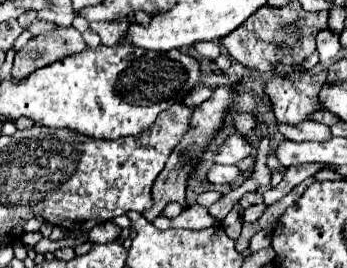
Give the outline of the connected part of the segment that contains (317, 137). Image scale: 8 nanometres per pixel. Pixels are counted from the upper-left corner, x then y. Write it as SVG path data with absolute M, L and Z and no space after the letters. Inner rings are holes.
M275 119L275 125L277 125L279 133L289 141L327 141L331 137L329 127L315 123L315 121L287 125L287 123L281 123Z

